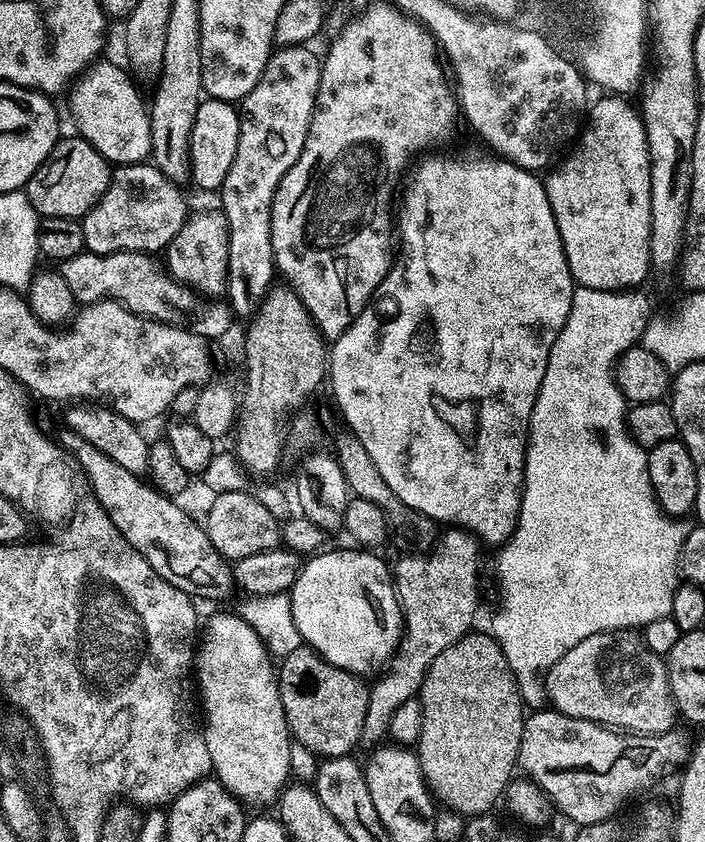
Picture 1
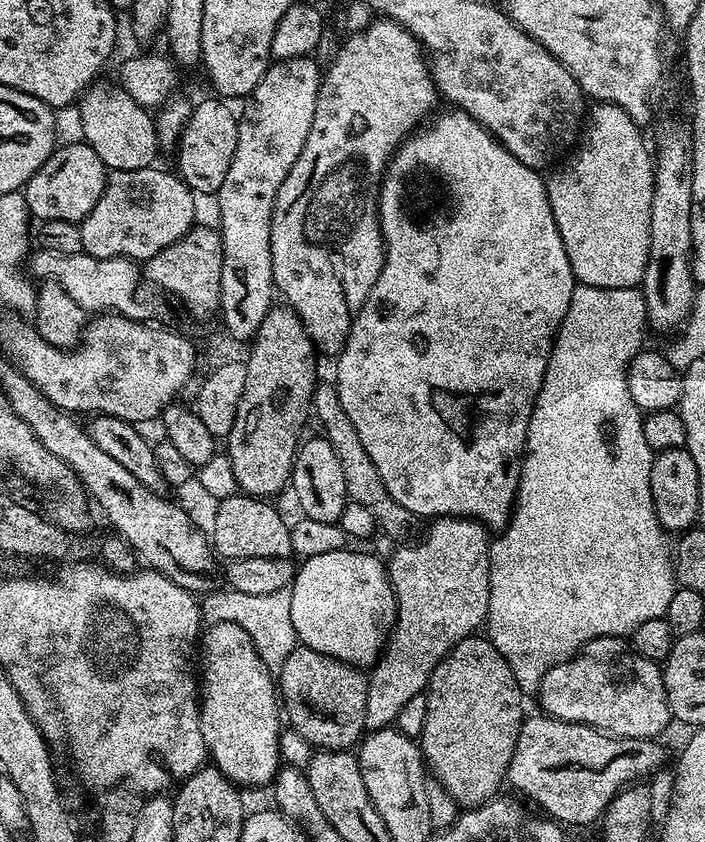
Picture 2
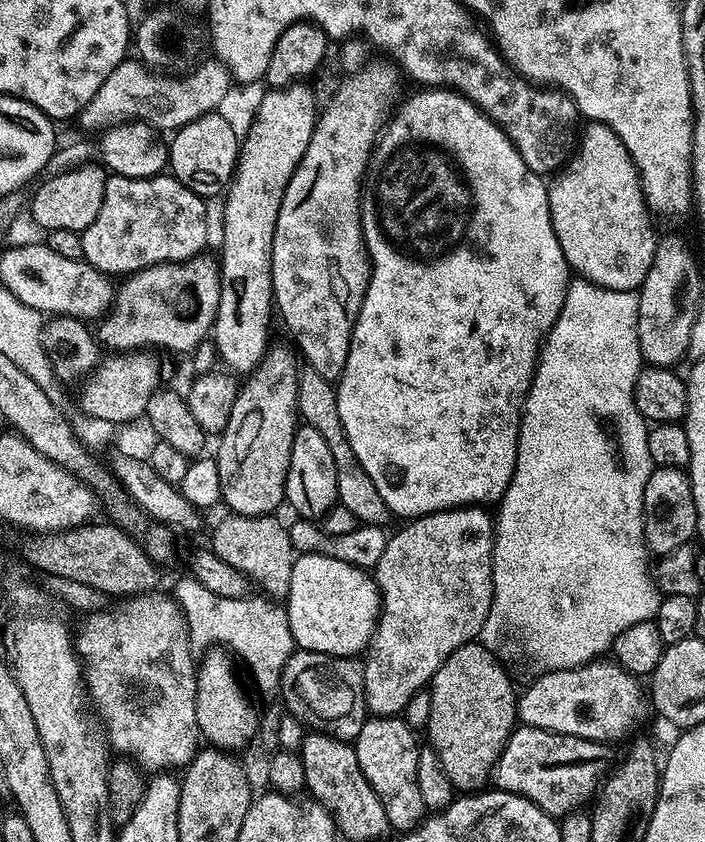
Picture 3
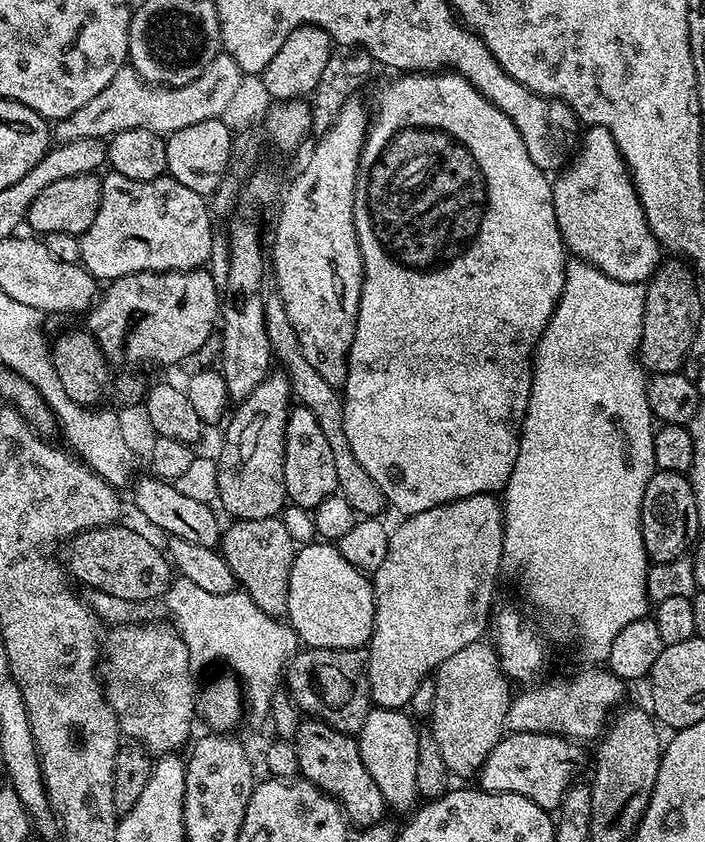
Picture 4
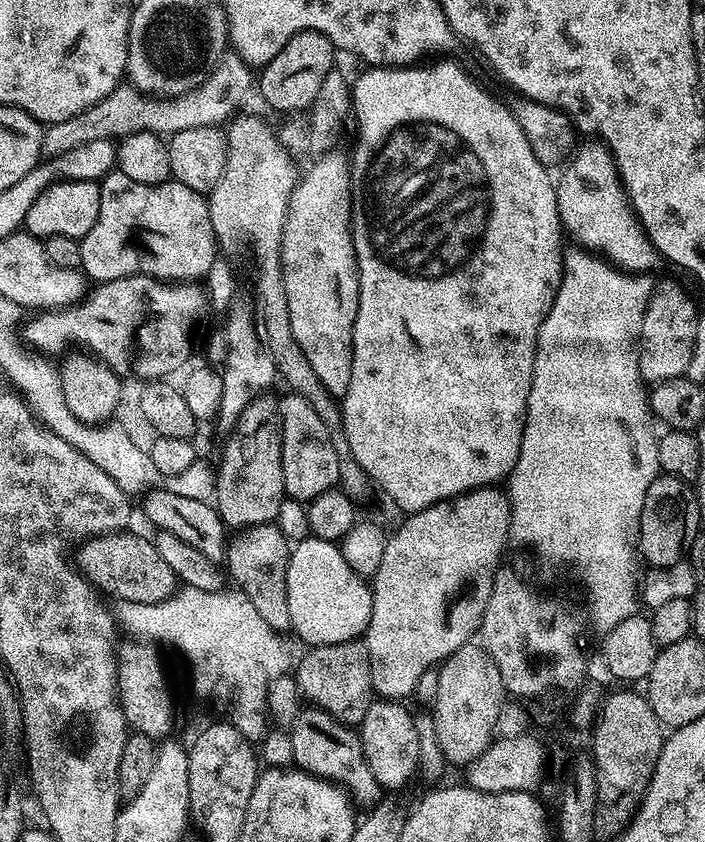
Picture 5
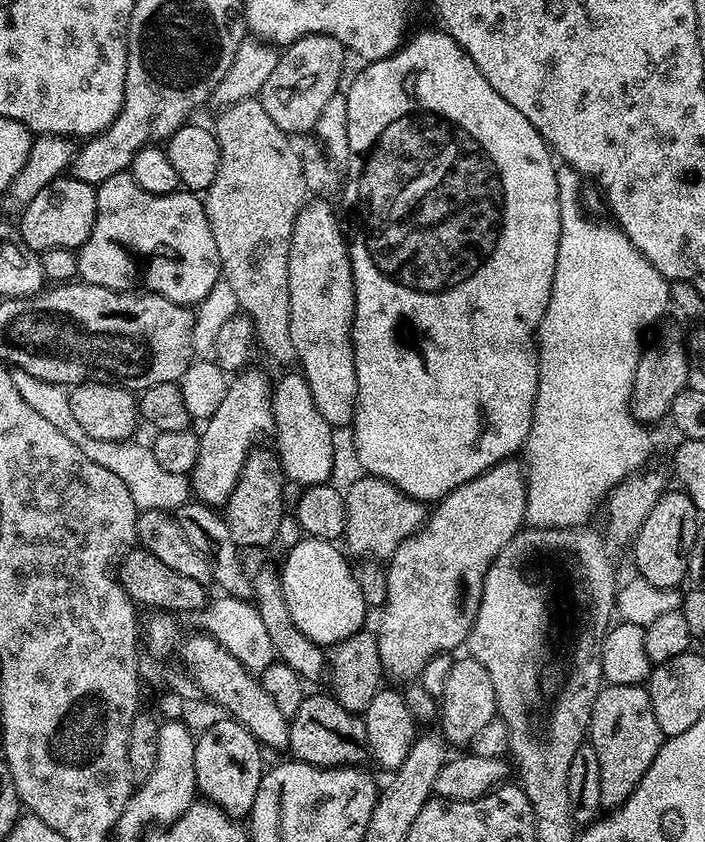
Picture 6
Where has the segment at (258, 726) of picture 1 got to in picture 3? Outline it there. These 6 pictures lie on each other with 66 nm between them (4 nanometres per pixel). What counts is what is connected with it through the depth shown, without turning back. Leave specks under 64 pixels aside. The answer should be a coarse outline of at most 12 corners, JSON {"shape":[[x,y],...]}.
{"shape":[[223,647],[196,674],[200,735],[221,750],[256,736],[248,701]]}

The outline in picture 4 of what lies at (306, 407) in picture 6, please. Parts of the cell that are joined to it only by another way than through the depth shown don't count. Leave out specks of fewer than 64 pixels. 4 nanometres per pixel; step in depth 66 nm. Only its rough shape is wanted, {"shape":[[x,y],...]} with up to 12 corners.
{"shape":[[309,408],[288,414],[284,485],[295,507],[337,495],[334,453]]}

